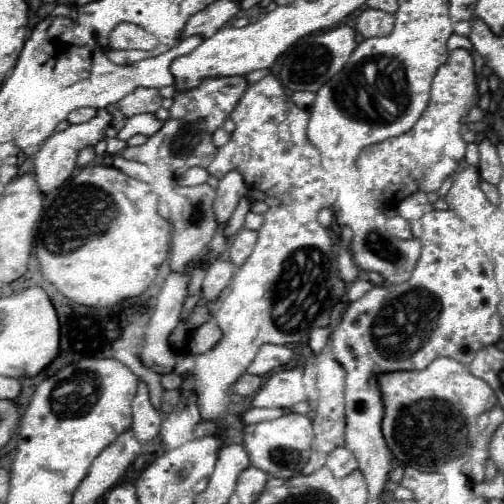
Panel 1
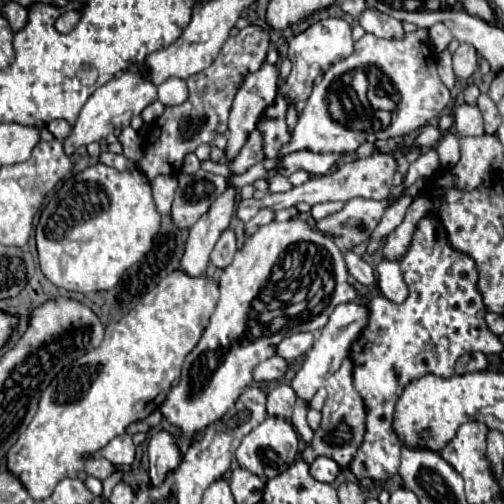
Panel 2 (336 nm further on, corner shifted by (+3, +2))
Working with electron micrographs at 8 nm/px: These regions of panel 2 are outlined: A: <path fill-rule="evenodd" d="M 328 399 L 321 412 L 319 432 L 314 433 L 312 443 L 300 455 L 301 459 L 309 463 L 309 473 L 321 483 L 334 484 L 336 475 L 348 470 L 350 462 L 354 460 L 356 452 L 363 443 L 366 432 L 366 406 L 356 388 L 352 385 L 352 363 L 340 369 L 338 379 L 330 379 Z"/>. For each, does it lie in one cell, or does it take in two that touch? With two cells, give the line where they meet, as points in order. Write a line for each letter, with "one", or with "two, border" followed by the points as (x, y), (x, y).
A: two, border (309, 464), (318, 456), (327, 456), (343, 471)

